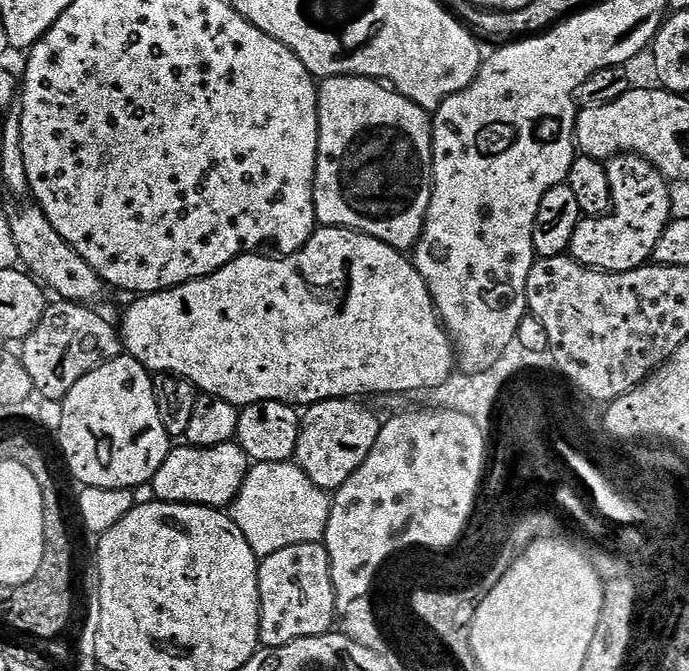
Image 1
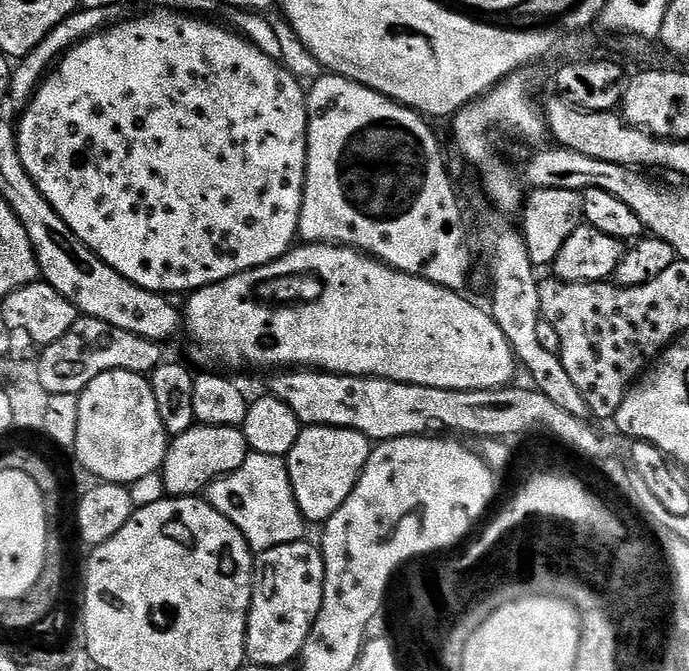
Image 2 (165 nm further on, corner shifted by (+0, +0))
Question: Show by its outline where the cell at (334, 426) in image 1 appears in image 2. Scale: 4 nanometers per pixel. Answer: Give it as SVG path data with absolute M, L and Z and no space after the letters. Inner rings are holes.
M317 424L301 427L298 442L294 442L288 452L286 463L305 521L312 523L313 520L316 526L323 525L332 517L334 510L338 510L338 506L350 498L373 447L373 441L358 430Z

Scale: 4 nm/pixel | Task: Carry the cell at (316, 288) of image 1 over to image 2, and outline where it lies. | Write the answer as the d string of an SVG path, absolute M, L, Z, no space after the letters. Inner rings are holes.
M309 244L296 246L286 255L279 256L261 268L242 274L234 274L217 284L200 288L187 297L188 305L182 308L182 324L188 328L188 336L200 348L205 348L216 360L224 364L249 364L252 368L272 368L288 370L291 368L310 368L321 372L338 372L343 376L381 376L403 384L430 386L442 390L494 390L507 388L513 383L518 370L518 359L506 334L499 328L491 311L479 308L472 300L464 297L463 291L443 288L421 276L411 276L409 272L399 272L388 264L383 264L367 252L349 248L343 244Z

